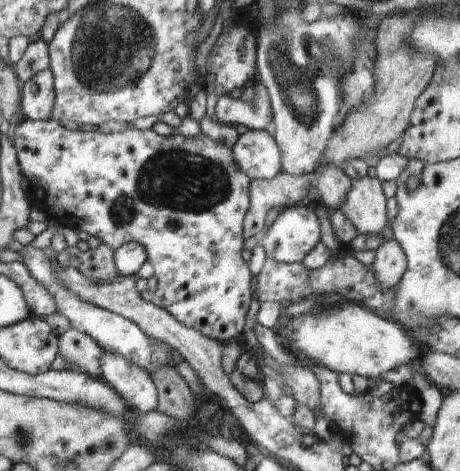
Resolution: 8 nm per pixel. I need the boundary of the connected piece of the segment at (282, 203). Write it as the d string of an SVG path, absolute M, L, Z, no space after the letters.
M285 171L279 173L271 180L253 179L249 181L248 206L243 221L244 240L254 236L259 238L265 230L267 212L272 208L290 207L295 204L310 202L307 187L315 181L313 173L308 175L290 175Z

